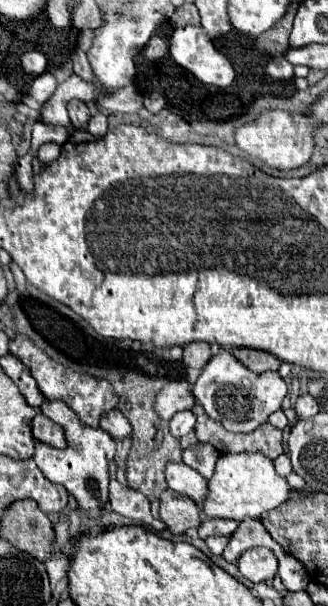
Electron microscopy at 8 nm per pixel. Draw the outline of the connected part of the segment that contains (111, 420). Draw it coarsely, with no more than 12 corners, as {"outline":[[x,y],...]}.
{"outline":[[116,409],[102,415],[100,427],[112,437],[130,437],[130,423]]}

